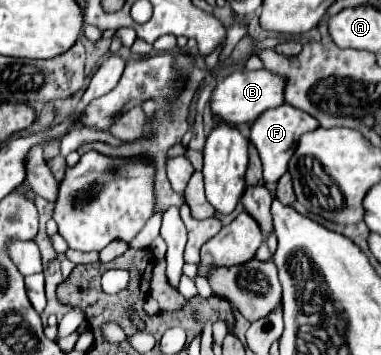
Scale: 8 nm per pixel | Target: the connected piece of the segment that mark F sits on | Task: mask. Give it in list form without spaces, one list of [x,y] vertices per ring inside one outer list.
[[[284,103],[278,109],[272,111],[264,111],[264,115],[260,115],[250,129],[250,141],[256,145],[262,165],[264,165],[264,183],[276,183],[288,169],[290,157],[294,155],[294,149],[300,141],[300,137],[304,133],[310,133],[314,129],[318,129],[320,123],[318,119],[314,119],[312,115],[308,115],[306,111],[300,111],[288,103]]]

